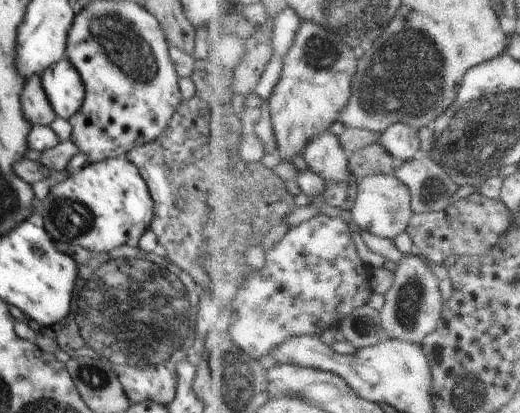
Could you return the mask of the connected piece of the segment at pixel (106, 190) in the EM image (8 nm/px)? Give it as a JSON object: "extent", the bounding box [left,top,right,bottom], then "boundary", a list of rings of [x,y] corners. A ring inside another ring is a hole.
{"extent":[41,157,153,253],"boundary":[[[126,157],[84,165],[69,178],[53,184],[41,201],[44,229],[54,241],[70,248],[108,253],[127,243],[138,243],[153,220],[153,199],[137,166]]]}

